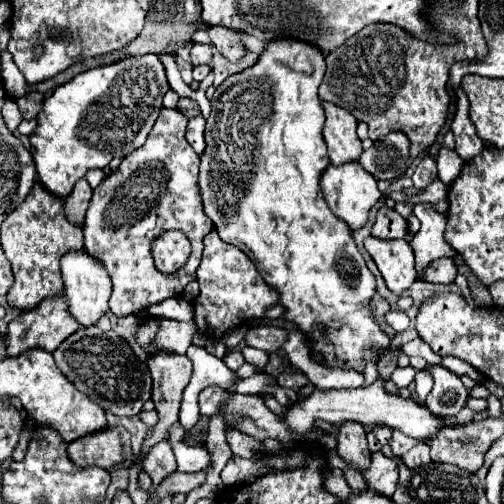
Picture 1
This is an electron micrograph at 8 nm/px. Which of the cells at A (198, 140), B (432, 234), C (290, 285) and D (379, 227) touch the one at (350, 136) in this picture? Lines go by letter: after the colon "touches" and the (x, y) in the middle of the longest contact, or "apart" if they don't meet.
A: apart
B: apart
C: touches (322, 134)
D: apart

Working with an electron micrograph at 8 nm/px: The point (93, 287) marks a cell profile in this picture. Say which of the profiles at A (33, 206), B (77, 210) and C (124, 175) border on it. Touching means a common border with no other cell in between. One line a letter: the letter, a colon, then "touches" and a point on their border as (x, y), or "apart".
A: touches (60, 266)
B: apart
C: touches (106, 271)

